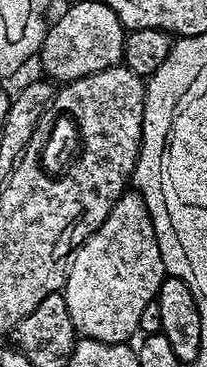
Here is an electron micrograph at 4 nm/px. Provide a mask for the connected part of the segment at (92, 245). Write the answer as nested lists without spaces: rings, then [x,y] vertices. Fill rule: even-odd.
[[[126,192],[121,195],[120,200],[111,208],[107,220],[103,220],[103,224],[100,228],[77,249],[77,253],[73,255],[69,263],[69,275],[65,277],[65,289],[63,293],[65,296],[65,303],[67,304],[67,312],[73,321],[73,327],[77,330],[78,335],[93,338],[96,342],[128,343],[130,341],[129,337],[131,337],[132,334],[136,335],[138,333],[137,325],[139,324],[139,316],[143,316],[143,308],[147,308],[147,304],[151,304],[155,301],[159,288],[166,277],[163,256],[159,252],[159,240],[157,239],[157,233],[153,227],[153,221],[149,215],[147,204],[141,199],[140,194],[136,192]]]

